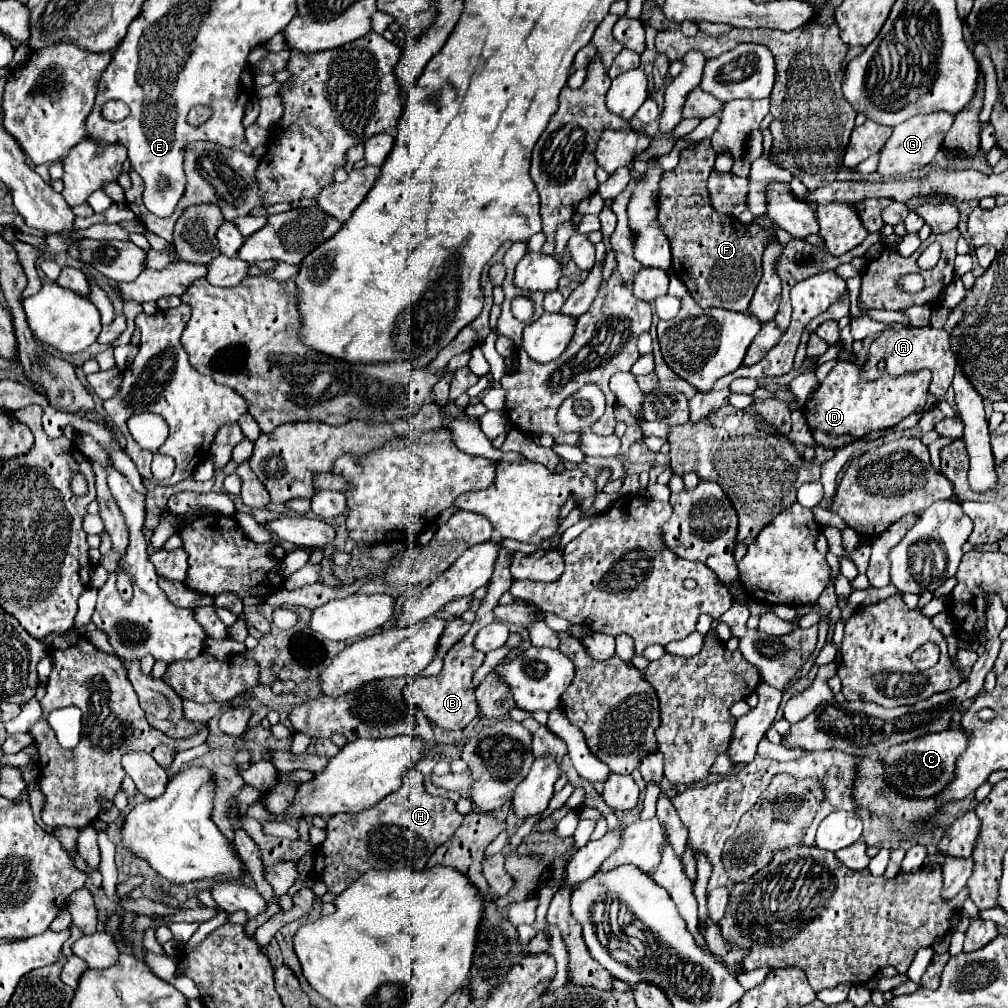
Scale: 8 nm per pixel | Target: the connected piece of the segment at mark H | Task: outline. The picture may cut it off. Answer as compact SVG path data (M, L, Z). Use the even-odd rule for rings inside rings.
M408 770L402 786L358 814L336 814L328 820L326 840L318 846L312 874L328 886L328 892L338 896L344 892L366 868L414 868L424 870L432 852L452 836L460 826L462 814L450 798L428 796L424 792L424 774Z

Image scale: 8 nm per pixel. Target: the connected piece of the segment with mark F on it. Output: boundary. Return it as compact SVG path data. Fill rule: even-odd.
M702 140L702 144L696 150L684 150L680 154L680 162L674 170L664 172L660 178L660 196L658 196L658 222L662 226L662 232L668 236L672 246L672 262L676 276L686 284L690 296L696 300L700 308L726 308L736 312L746 312L748 304L754 296L754 290L762 276L762 252L764 244L772 236L776 236L774 230L766 230L752 224L742 224L736 218L728 214L720 214L710 204L706 180L714 166L716 154L712 152L710 140Z

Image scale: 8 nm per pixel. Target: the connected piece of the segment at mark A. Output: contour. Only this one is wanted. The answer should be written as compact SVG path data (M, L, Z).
M888 324L888 330L884 330L870 346L870 354L866 358L866 370L864 370L864 380L874 380L878 376L876 364L880 360L886 360L886 372L896 376L920 368L928 368L932 372L932 382L930 382L930 392L932 394L944 394L954 378L956 372L956 360L952 356L952 350L948 346L948 332L944 328L932 328L932 326L904 326L904 324Z

